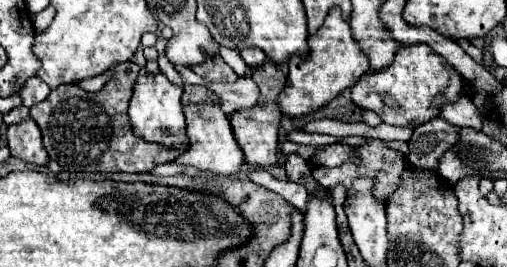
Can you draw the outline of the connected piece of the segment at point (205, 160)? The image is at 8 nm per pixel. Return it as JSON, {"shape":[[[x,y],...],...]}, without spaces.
{"shape":[[[184,80],[184,95],[182,95],[182,111],[186,117],[186,133],[190,139],[190,147],[178,157],[174,163],[178,165],[192,165],[200,171],[208,171],[214,175],[220,173],[238,173],[244,165],[244,153],[240,145],[236,143],[236,137],[232,133],[230,121],[224,115],[224,111],[212,103],[212,99],[206,95],[204,87],[188,85]]]}

